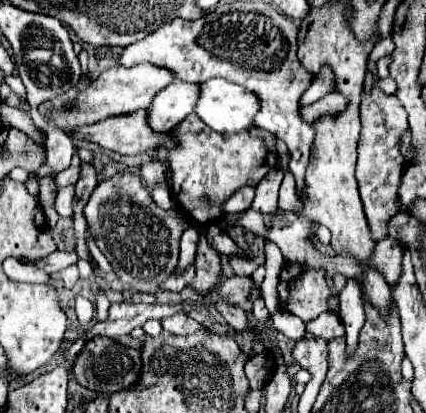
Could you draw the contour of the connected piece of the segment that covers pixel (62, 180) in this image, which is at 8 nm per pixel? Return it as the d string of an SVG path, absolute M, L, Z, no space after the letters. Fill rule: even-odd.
M74 154L72 164L56 176L56 186L58 186L58 188L62 188L62 186L68 186L68 182L72 182L72 184L74 184L74 182L78 180L78 170L80 170L80 158L78 158L78 154Z

